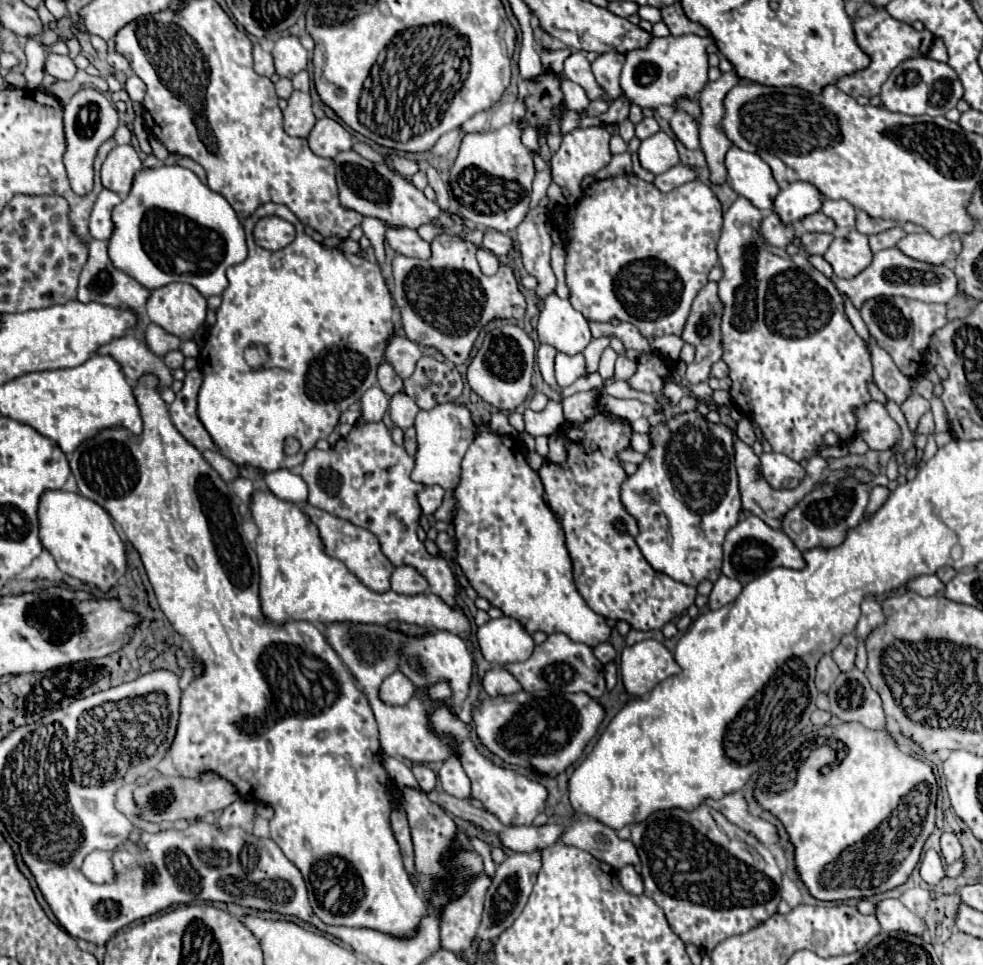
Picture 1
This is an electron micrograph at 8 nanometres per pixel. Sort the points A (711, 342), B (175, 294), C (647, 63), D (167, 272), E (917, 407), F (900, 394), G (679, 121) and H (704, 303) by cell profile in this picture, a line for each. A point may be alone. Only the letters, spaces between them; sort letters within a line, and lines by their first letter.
A H
B
C
D
E
F
G

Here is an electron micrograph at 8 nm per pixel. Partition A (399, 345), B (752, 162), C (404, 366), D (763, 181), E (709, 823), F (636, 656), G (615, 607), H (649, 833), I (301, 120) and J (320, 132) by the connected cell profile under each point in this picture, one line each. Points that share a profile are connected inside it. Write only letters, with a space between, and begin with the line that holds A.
A C
B D
E H
F
G
I
J

